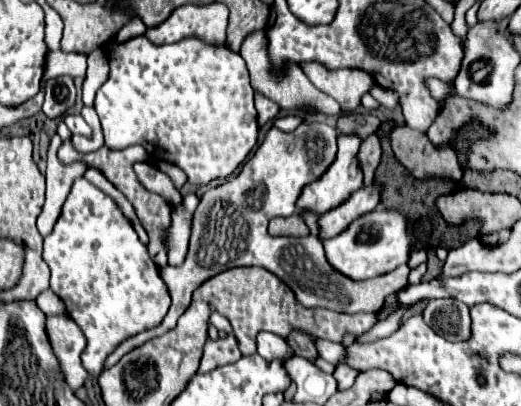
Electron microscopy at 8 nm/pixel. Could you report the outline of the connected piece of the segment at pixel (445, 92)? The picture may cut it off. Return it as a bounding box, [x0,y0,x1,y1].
[428,80,454,100]

